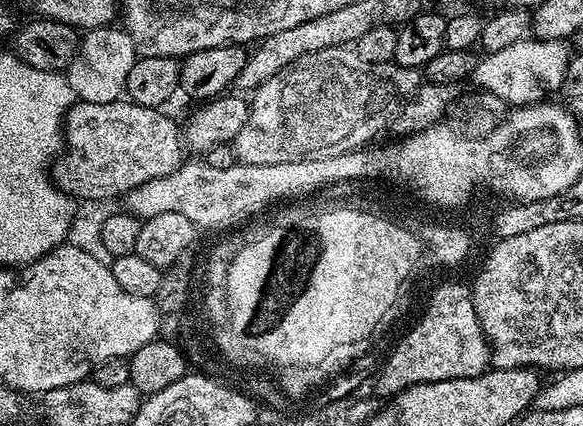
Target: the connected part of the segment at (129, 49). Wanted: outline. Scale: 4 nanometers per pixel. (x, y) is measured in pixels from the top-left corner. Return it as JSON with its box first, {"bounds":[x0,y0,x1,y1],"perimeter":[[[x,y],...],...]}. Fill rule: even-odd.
{"bounds":[67,25,138,105],"perimeter":[[[117,25],[97,27],[84,32],[77,56],[67,68],[67,78],[74,96],[82,103],[107,105],[126,94],[125,86],[131,69],[138,61],[137,47],[128,31]],[[118,27],[118,28],[117,28]]]}

